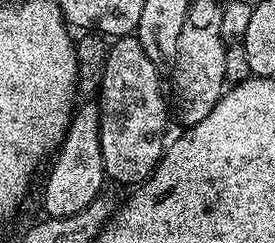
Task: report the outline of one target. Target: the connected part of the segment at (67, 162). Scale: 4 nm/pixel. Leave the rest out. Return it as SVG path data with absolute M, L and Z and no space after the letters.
M85 102L80 108L73 114L68 134L51 160L50 170L44 180L43 214L54 219L77 215L79 211L87 209L103 192L100 190L106 184L100 136L100 108L95 102Z

